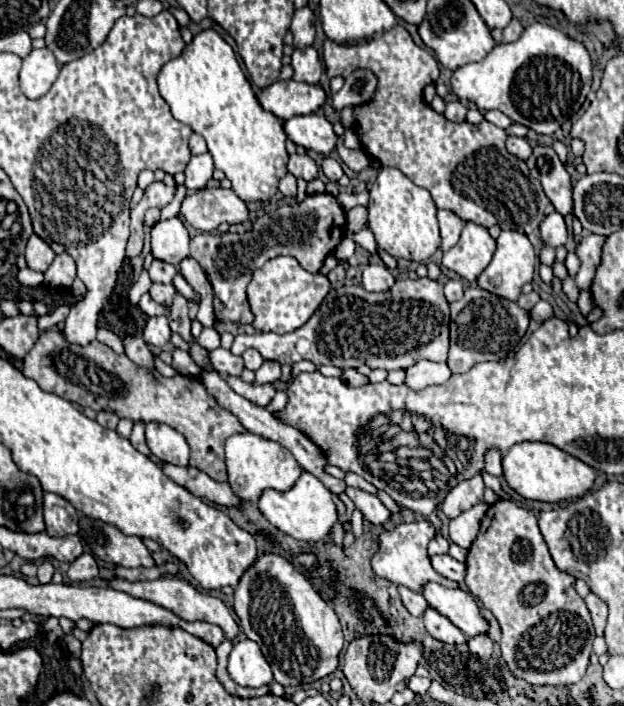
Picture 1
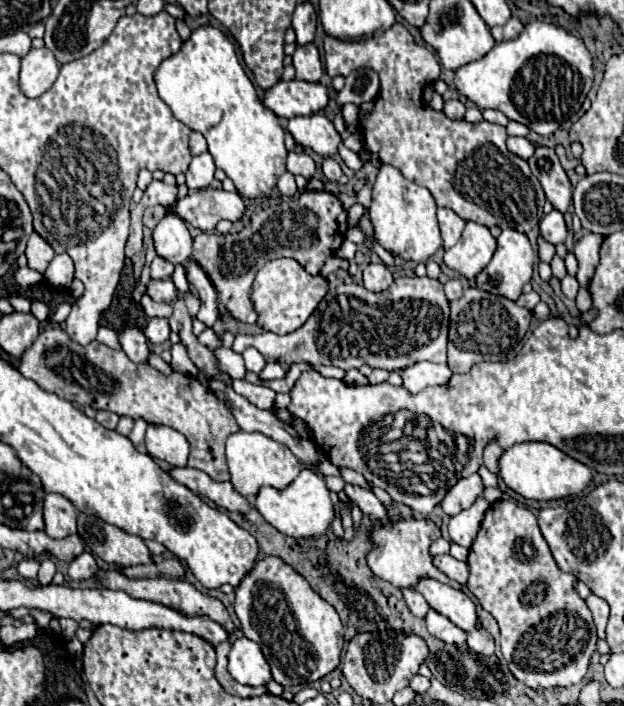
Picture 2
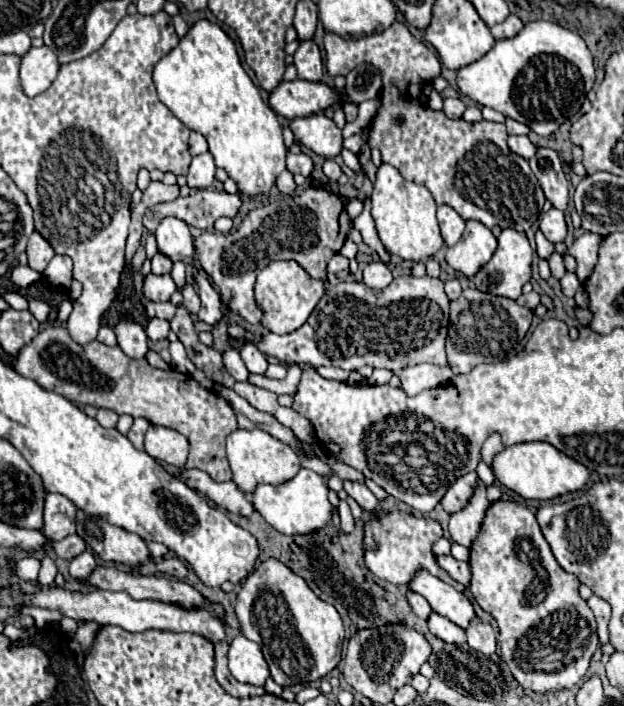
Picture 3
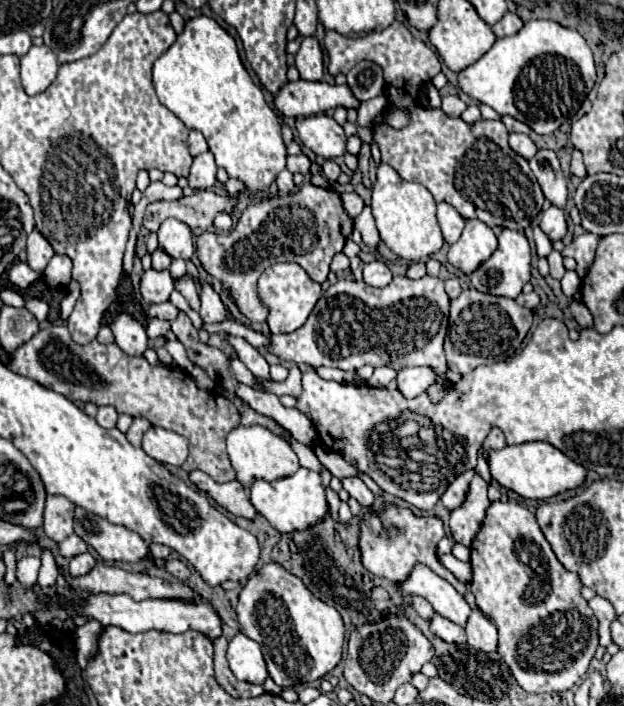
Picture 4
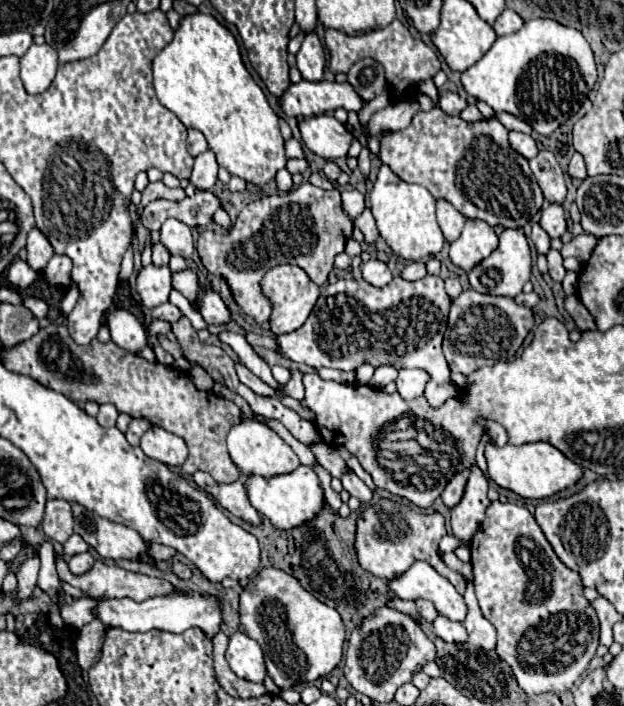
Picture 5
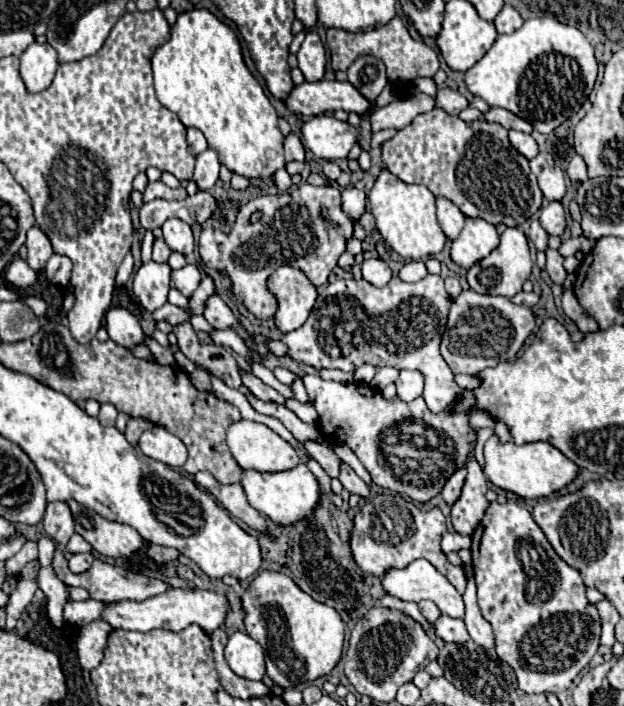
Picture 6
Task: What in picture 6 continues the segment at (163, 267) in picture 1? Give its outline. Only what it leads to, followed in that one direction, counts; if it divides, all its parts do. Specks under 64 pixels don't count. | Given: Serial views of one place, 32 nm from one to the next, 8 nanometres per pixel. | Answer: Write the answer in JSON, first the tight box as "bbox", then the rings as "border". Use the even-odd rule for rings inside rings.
{"bbox":[152,236,170,262],"border":[[[162,236],[156,238],[156,240],[154,240],[152,260],[156,260],[156,262],[166,262],[168,256],[170,256],[170,248],[168,248],[168,244],[164,244],[164,238],[162,238]]]}

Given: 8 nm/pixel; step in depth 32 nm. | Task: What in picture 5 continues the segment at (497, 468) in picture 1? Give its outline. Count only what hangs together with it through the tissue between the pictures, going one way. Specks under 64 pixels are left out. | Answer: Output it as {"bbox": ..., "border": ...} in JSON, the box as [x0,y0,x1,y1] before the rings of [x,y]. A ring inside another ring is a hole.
{"bbox":[479,419,508,446],"border":[[[479,419],[479,423],[484,423],[484,425],[488,426],[488,430],[490,430],[490,438],[498,444],[498,446],[504,446],[506,442],[508,442],[508,432],[506,432],[506,428],[502,426],[502,424],[496,424],[494,421]]]}

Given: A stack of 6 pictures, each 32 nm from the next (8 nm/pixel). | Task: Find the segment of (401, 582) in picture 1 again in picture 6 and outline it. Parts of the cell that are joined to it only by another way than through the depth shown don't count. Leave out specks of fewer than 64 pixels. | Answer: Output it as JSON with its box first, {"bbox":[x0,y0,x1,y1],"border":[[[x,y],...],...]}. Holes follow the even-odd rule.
{"bbox":[350,494,466,594],"border":[[[376,494],[372,500],[364,502],[354,516],[350,532],[350,550],[358,568],[374,576],[382,576],[384,570],[390,566],[404,568],[416,558],[426,558],[450,580],[450,584],[460,594],[464,594],[466,590],[464,570],[460,566],[450,564],[440,548],[440,540],[444,534],[446,534],[446,516],[438,506],[430,510],[420,510],[412,500],[408,500],[408,496]]]}

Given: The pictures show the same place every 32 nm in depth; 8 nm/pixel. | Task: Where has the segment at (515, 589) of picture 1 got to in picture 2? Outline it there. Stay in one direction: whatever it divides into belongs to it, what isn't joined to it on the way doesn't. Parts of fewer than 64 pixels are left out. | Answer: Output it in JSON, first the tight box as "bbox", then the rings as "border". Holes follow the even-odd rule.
{"bbox":[468,500,596,690],"border":[[[498,500],[486,510],[480,532],[470,546],[468,590],[500,626],[500,650],[510,672],[532,690],[578,684],[596,650],[592,612],[576,592],[576,576],[558,568],[536,516],[512,502]]]}

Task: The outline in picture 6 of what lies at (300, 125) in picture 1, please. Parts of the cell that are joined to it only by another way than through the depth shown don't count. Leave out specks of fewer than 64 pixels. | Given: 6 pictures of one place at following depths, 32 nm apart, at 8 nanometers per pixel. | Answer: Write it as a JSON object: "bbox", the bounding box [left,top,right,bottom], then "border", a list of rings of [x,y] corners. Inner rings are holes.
{"bbox":[302,116,360,160],"border":[[[314,116],[302,126],[302,136],[306,140],[306,148],[312,150],[316,158],[324,160],[342,160],[348,156],[354,144],[360,142],[360,128],[340,122],[334,116]]]}

